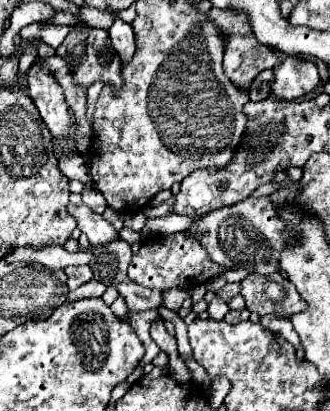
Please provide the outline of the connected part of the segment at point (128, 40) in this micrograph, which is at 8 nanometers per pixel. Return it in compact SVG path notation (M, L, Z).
M115 17L113 25L109 27L109 39L113 49L119 53L123 61L129 61L135 53L135 35L129 23L125 23L121 17Z

